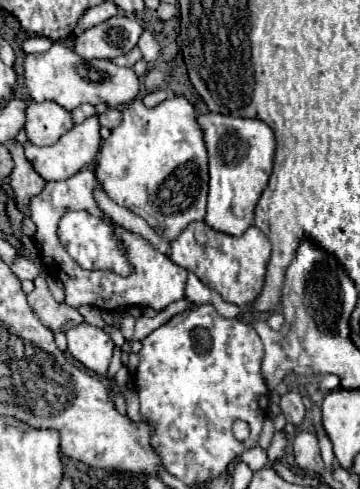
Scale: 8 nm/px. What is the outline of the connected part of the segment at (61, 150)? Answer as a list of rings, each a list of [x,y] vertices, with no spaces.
[[[86,118],[82,124],[76,124],[72,130],[68,130],[56,144],[52,146],[32,146],[32,144],[26,144],[24,152],[26,152],[26,158],[30,160],[30,164],[36,168],[36,172],[44,178],[44,180],[66,180],[70,176],[74,176],[80,168],[84,168],[86,164],[94,162],[98,150],[100,150],[100,124],[98,124],[98,118]]]

